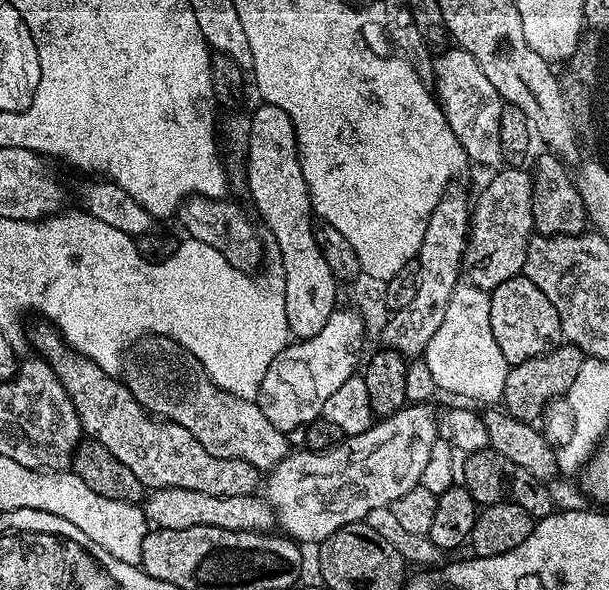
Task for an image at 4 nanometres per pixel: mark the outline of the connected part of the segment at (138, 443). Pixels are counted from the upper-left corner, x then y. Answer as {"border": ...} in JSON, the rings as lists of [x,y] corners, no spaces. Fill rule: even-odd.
{"border":[[[40,324],[36,331],[31,331],[30,342],[37,346],[39,357],[54,368],[62,388],[70,396],[74,408],[78,412],[80,429],[85,435],[91,436],[102,448],[107,448],[117,460],[122,460],[134,476],[138,476],[145,488],[149,491],[165,490],[166,488],[190,488],[190,492],[210,492],[210,496],[246,496],[256,494],[262,482],[261,471],[254,468],[246,460],[234,460],[233,458],[218,459],[210,455],[181,424],[163,421],[153,417],[134,398],[127,385],[117,377],[108,375],[105,370],[98,368],[98,364],[91,362],[86,356],[77,354],[63,338],[60,337],[55,326]]]}

